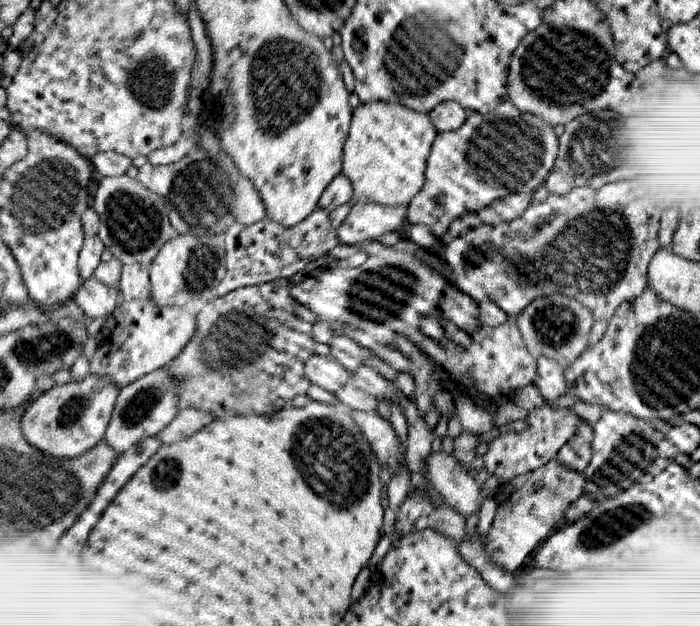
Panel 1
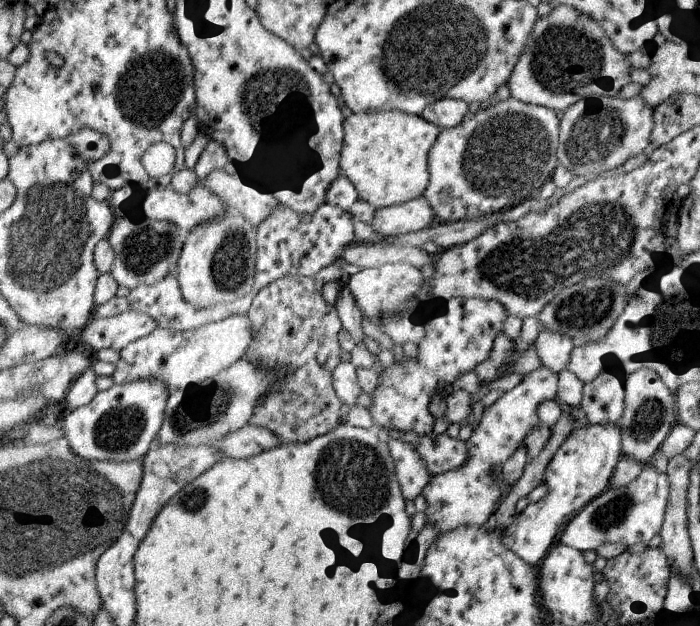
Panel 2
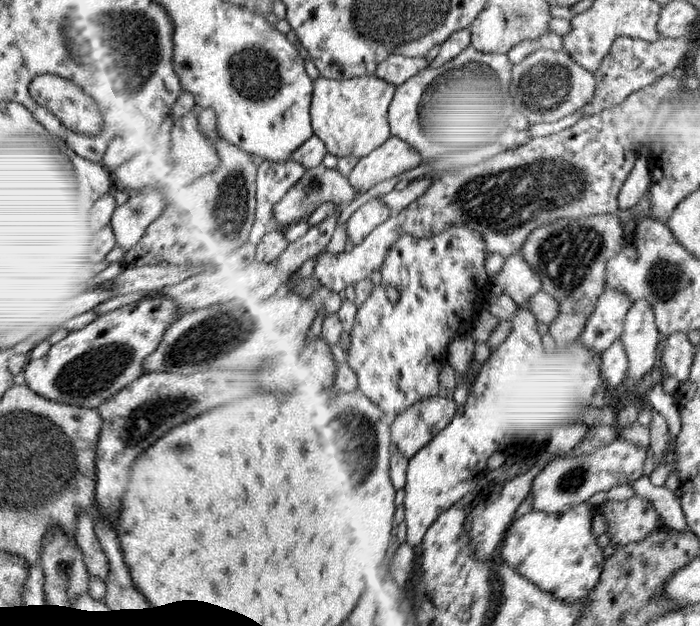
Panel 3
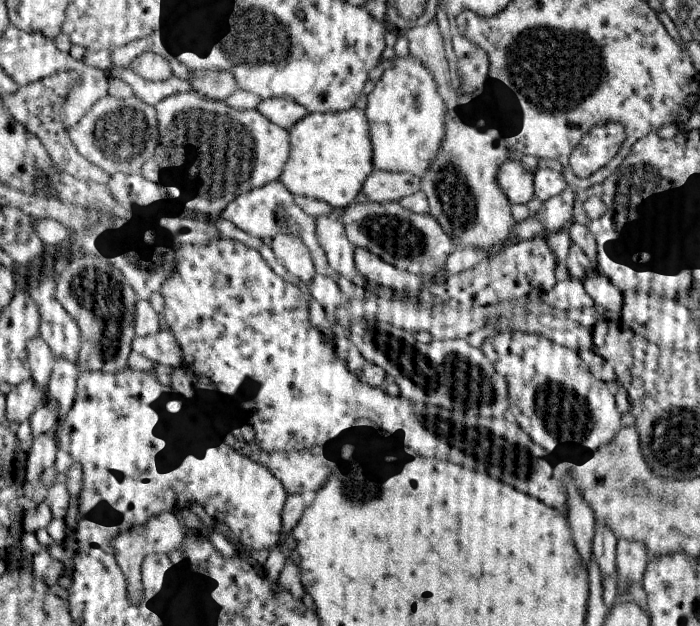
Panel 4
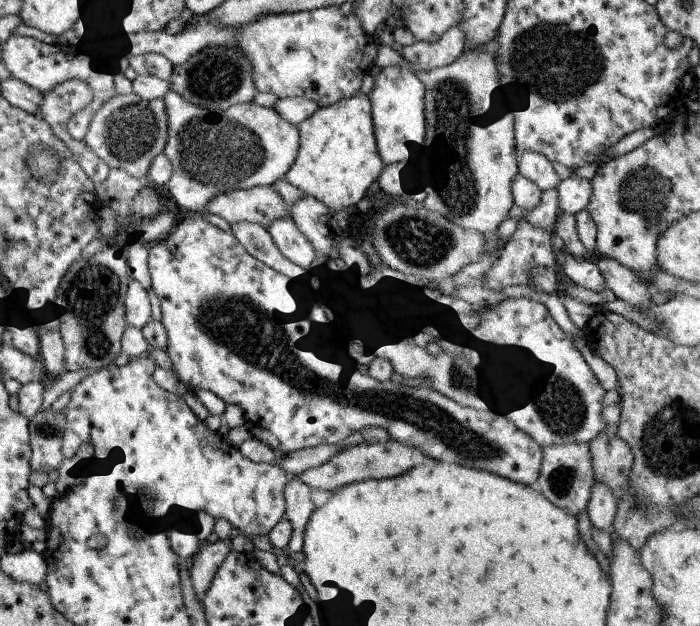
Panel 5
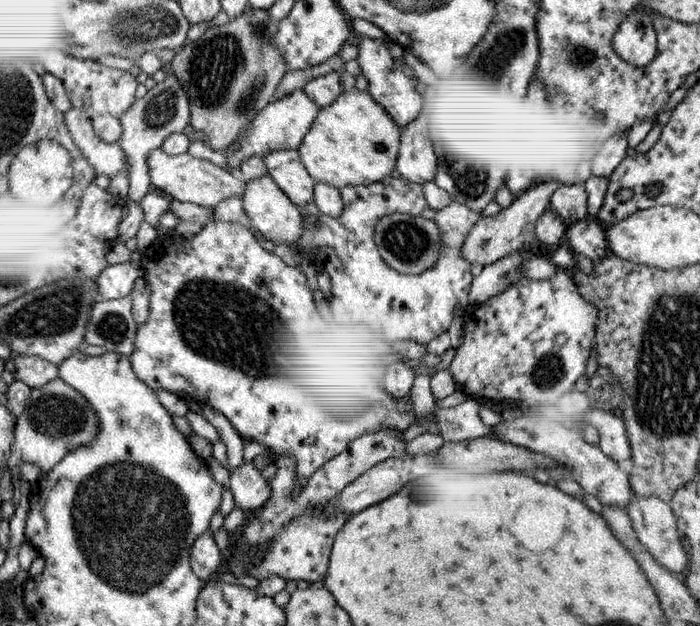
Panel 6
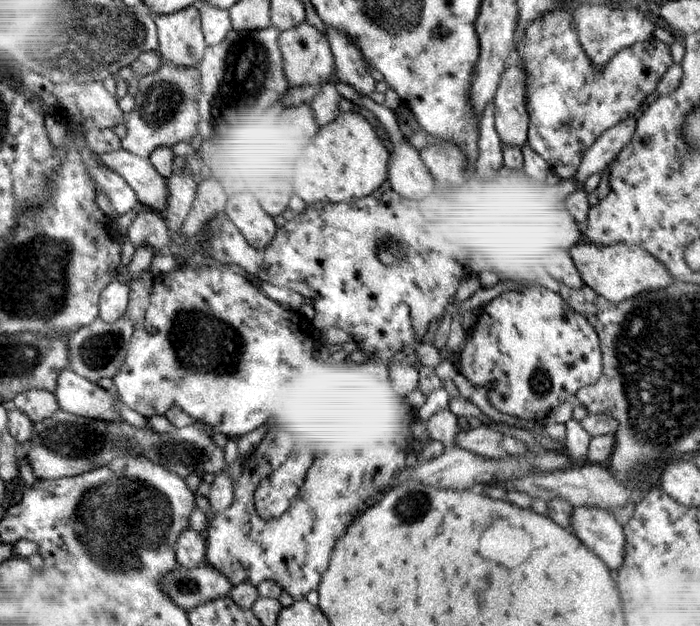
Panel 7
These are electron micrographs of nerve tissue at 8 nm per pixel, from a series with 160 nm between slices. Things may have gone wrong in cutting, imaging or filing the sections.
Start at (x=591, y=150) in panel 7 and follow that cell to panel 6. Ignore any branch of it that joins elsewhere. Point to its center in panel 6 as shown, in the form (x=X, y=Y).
(x=610, y=155)

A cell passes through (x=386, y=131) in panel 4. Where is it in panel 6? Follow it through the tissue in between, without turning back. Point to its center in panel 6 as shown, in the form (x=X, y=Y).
(x=395, y=94)

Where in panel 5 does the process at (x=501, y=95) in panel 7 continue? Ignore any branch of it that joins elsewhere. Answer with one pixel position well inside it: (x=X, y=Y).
(x=533, y=166)

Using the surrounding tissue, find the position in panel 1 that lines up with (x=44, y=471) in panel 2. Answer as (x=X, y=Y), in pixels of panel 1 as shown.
(x=4, y=447)

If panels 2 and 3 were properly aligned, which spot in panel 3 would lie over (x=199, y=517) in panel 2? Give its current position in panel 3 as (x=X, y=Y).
(x=195, y=465)

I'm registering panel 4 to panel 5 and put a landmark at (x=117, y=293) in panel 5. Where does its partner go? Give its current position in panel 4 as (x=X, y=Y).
(x=117, y=293)

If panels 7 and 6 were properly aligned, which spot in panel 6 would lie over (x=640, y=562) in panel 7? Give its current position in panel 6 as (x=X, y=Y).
(x=688, y=549)

